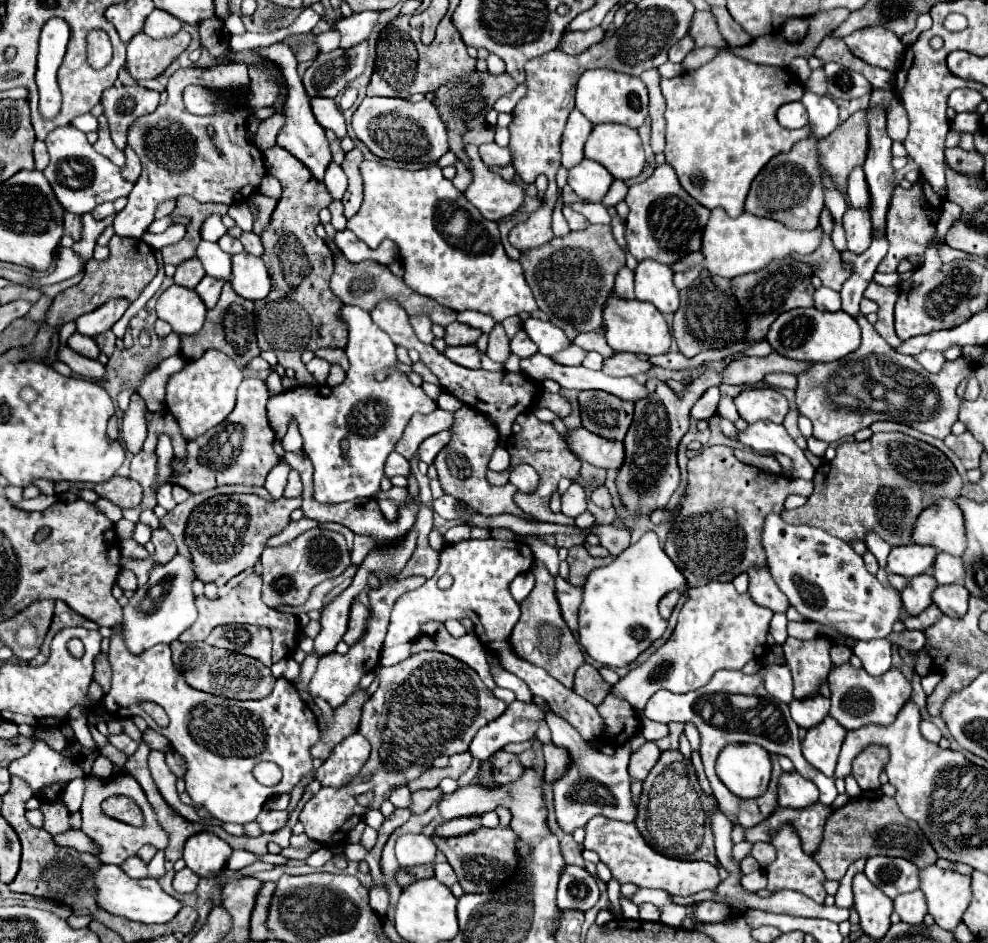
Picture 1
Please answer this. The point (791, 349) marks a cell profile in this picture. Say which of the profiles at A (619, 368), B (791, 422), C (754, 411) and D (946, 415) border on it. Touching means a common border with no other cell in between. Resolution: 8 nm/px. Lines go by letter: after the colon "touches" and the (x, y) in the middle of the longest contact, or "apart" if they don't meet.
A: apart
B: apart
C: apart
D: touches (846, 354)

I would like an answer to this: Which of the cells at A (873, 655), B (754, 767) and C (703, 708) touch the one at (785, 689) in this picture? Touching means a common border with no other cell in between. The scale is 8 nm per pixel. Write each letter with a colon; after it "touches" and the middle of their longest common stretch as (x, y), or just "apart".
A: apart
B: apart
C: touches (768, 691)

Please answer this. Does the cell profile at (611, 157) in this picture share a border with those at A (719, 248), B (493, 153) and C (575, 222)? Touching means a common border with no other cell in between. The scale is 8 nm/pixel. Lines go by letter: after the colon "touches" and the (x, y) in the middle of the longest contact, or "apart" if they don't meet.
A: apart
B: apart
C: apart

